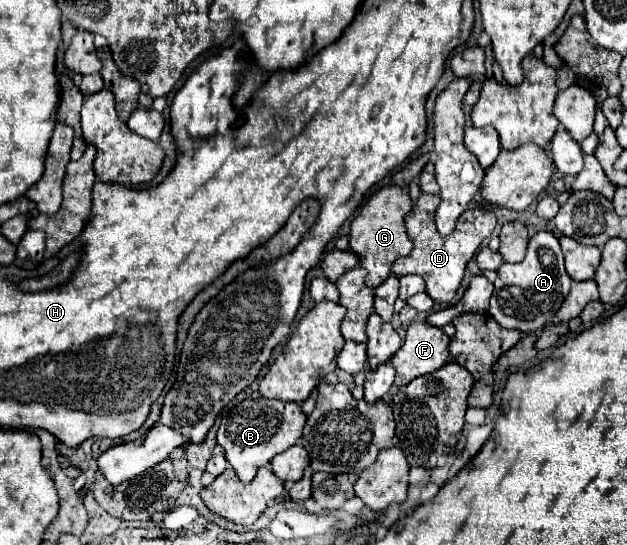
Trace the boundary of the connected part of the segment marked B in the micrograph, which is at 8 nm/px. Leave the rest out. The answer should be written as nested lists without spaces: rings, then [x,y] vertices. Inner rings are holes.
[[[246,399],[240,405],[222,413],[218,429],[218,445],[224,447],[228,463],[234,467],[242,483],[250,483],[260,467],[272,461],[274,455],[290,449],[302,437],[306,415],[298,403],[282,403],[274,399]]]

